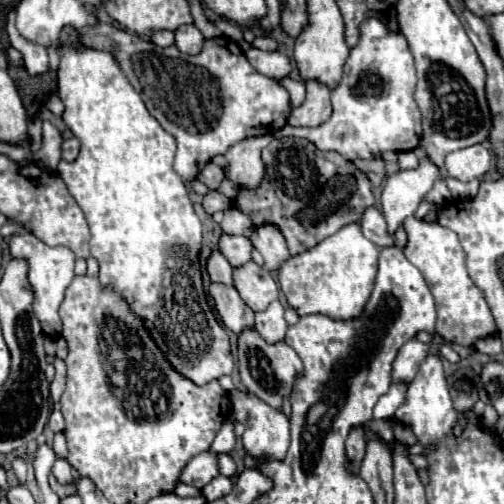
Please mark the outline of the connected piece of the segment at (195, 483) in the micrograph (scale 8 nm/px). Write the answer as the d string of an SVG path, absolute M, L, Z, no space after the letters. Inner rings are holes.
M199 453L195 455L187 465L185 469L181 471L179 475L179 481L185 483L185 485L191 485L191 487L197 487L201 489L203 485L207 485L213 477L219 475L219 469L217 469L217 455L215 453Z

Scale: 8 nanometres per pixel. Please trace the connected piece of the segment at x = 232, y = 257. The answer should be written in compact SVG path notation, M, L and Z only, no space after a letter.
M221 231L219 251L235 267L235 265L243 265L243 263L247 263L251 259L253 243L251 243L251 239L243 237L243 235L229 235L229 233Z

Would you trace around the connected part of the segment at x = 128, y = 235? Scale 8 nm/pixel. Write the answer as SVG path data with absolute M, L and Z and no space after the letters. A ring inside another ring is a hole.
M63 27L61 29L61 49L59 49L59 67L57 67L57 93L65 105L63 111L63 119L67 123L67 127L71 129L71 133L81 141L81 153L75 161L67 163L63 159L59 162L57 173L59 177L65 181L69 193L73 195L73 199L77 201L77 205L81 207L81 211L85 213L85 219L89 223L89 231L91 231L91 239L89 239L89 247L91 247L91 255L99 261L99 279L105 285L113 285L123 297L127 297L131 301L131 309L135 309L135 313L139 313L139 317L143 317L143 321L147 321L147 327L151 329L159 349L163 353L167 353L167 359L171 361L171 365L175 365L175 369L179 369L179 373L183 373L187 379L195 381L197 385L205 385L211 379L219 379L221 375L231 375L231 371L235 369L235 361L231 357L231 347L229 347L229 337L225 333L225 329L221 327L221 323L217 321L215 313L211 313L211 305L207 303L207 295L203 291L203 281L201 281L201 269L197 265L197 253L201 249L201 221L193 211L193 203L189 199L189 193L183 185L183 179L175 173L173 169L173 155L175 155L175 139L159 125L159 121L147 111L141 95L133 89L133 85L127 81L125 73L121 71L115 55L111 51L101 51L101 49L93 49L87 47L83 43L83 33L73 29L73 27ZM161 313L165 313L165 327L161 327Z

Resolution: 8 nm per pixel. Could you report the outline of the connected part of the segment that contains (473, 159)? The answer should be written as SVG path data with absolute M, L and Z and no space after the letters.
M477 143L449 153L445 157L445 169L449 177L455 177L459 181L471 181L479 179L491 167L491 159L491 151L483 143Z

